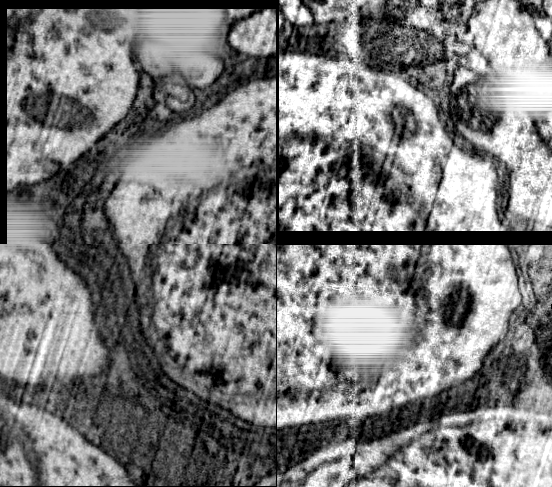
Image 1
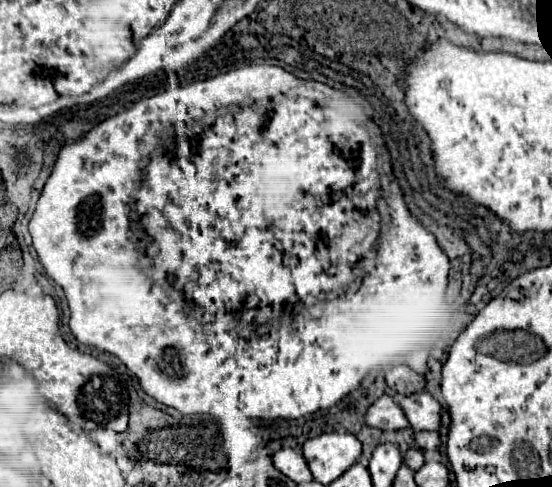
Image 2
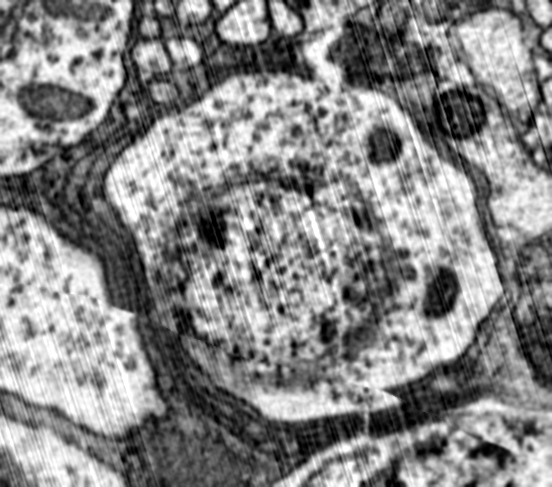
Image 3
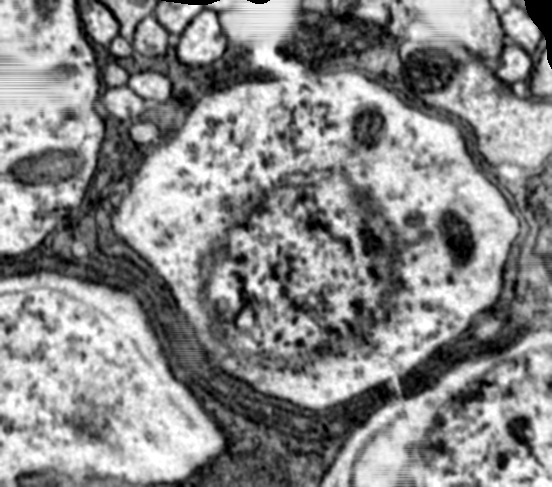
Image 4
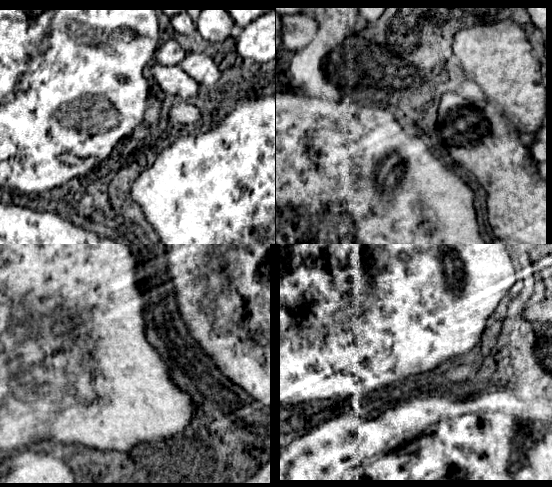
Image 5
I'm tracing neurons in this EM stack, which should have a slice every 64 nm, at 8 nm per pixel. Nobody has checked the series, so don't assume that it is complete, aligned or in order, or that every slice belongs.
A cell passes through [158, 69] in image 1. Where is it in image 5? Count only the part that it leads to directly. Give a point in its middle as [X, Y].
[173, 81]

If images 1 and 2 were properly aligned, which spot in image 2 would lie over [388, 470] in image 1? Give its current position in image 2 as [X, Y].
[130, 39]

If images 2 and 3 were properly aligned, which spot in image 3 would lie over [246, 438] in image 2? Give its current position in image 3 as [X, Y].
[323, 52]

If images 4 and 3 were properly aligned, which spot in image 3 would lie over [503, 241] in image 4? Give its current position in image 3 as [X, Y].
[481, 300]

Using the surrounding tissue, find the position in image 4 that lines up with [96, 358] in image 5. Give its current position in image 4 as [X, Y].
[143, 405]

